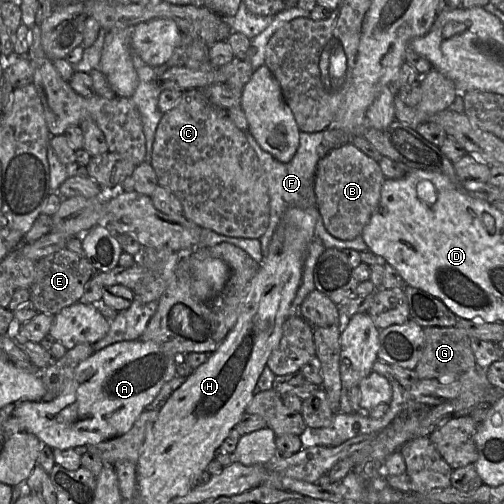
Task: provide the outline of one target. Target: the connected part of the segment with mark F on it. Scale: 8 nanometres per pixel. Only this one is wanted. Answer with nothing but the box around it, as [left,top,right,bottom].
[243,129,369,257]

